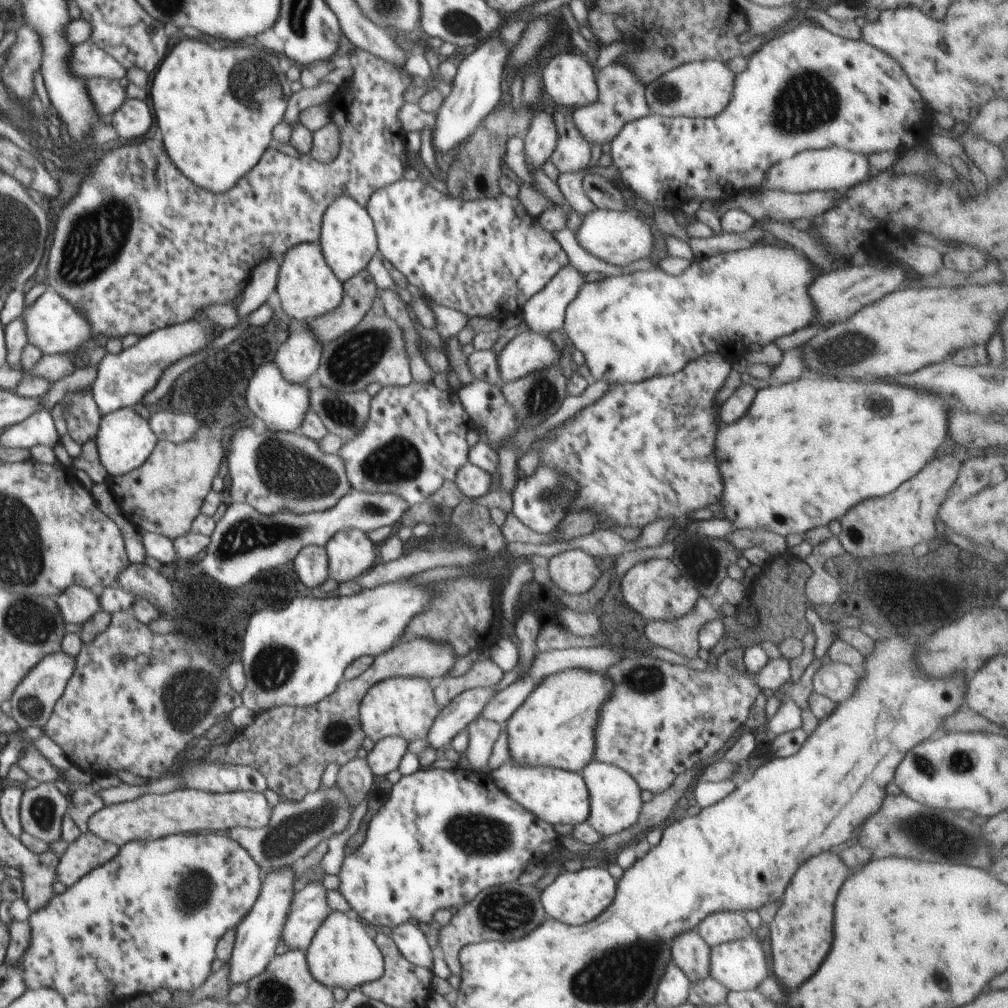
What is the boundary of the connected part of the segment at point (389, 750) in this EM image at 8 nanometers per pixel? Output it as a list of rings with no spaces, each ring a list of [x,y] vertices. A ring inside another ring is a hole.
[[[402,735],[384,737],[376,742],[367,754],[367,762],[374,778],[385,777],[388,772],[398,769],[402,757],[408,751],[409,743]]]

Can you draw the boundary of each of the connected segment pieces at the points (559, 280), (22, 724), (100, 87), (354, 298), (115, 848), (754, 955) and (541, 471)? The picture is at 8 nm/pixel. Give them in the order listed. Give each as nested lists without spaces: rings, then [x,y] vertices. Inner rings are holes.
[[[571,263],[563,266],[556,276],[521,308],[520,315],[524,320],[522,329],[534,331],[538,335],[548,335],[552,330],[562,331],[566,307],[576,298],[584,283],[584,275]]]
[[[62,652],[45,656],[31,668],[25,678],[16,685],[11,696],[10,715],[18,723],[20,729],[26,729],[28,726],[43,728],[54,710],[56,701],[63,695],[74,669],[75,657]]]
[[[94,77],[87,80],[87,93],[95,105],[99,118],[106,118],[107,114],[116,112],[126,100],[126,90],[120,86],[118,80]]]
[[[367,269],[343,282],[343,289],[340,306],[307,322],[322,344],[352,330],[372,310],[380,293]]]
[[[81,834],[69,844],[65,854],[59,857],[57,880],[70,888],[92,869],[111,861],[119,850],[120,846],[102,840],[95,834]]]
[[[755,935],[712,947],[710,958],[711,977],[729,991],[756,991],[758,984],[770,976],[766,952]]]
[[[540,463],[531,476],[517,480],[511,490],[512,514],[524,524],[540,534],[552,533],[559,527],[563,518],[570,513],[568,508],[577,496],[579,484],[570,476],[562,476],[555,468]]]

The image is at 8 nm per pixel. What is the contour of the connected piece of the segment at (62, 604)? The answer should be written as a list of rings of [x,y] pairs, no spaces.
[[[78,585],[69,586],[53,599],[60,609],[62,618],[68,624],[87,624],[94,621],[102,611],[96,594],[89,588]]]

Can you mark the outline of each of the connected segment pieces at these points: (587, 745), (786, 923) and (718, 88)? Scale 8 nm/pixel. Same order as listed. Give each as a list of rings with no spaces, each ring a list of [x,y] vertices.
[[[566,669],[544,678],[504,725],[512,760],[580,774],[593,760],[597,719],[614,688],[604,673],[588,669]]]
[[[822,852],[802,864],[787,886],[782,902],[786,900],[788,904],[779,906],[768,926],[774,974],[781,987],[790,993],[804,980],[808,980],[826,958],[832,944],[835,900],[850,873],[850,869],[836,852]]]
[[[706,59],[684,63],[658,77],[645,88],[652,114],[663,117],[712,118],[730,104],[735,74],[722,61]]]

